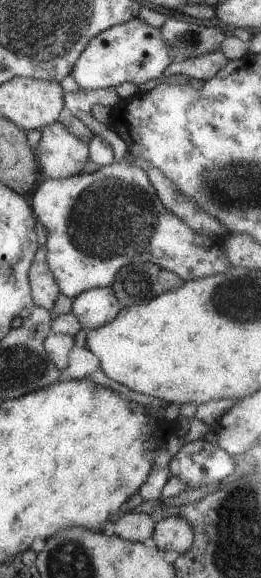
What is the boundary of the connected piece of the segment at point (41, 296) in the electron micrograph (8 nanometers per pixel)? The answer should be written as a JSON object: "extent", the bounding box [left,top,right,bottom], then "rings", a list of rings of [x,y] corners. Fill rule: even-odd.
{"extent":[29,246,61,311],"rings":[[[39,246],[29,271],[29,284],[35,307],[52,311],[61,291],[47,266],[47,251],[45,246]]]}

